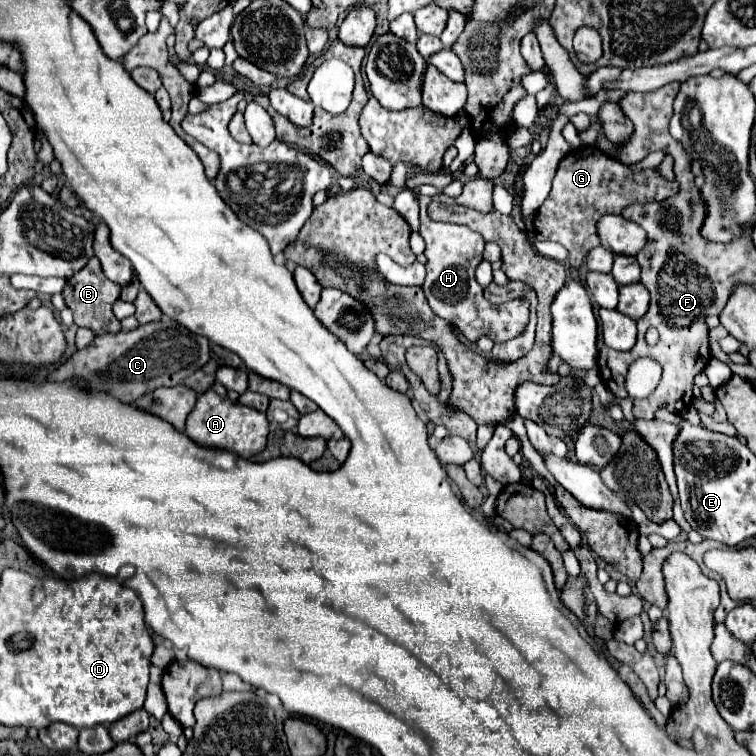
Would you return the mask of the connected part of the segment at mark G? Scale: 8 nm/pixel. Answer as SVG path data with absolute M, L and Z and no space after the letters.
M583 145L579 149L581 151L563 157L553 179L553 189L533 217L535 237L539 241L561 243L569 251L571 267L575 269L579 269L585 255L599 245L595 223L601 215L619 215L633 201L661 201L679 193L679 183L663 179L655 167L631 171L627 165L605 155L593 145Z

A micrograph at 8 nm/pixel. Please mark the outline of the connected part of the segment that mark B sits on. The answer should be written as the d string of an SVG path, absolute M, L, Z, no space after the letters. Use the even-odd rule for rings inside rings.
M91 257L81 271L77 271L71 279L67 279L67 285L63 289L63 299L67 307L73 311L77 327L87 327L95 335L105 335L105 333L121 331L121 325L117 319L113 319L113 311L111 311L111 305L119 299L119 293L121 293L121 285L109 281L101 271L99 259Z

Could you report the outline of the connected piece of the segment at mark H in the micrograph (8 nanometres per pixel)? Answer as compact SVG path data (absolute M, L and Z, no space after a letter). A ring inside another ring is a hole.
M419 195L421 205L421 237L425 239L425 257L427 257L427 277L423 283L425 297L431 309L453 323L467 341L477 341L481 335L489 335L495 343L513 339L525 329L529 321L529 303L525 299L513 299L513 303L493 305L483 297L481 285L475 281L475 269L481 263L483 255L483 237L465 225L439 223L431 221L427 215L427 205L431 197ZM461 227L461 233L459 233Z

